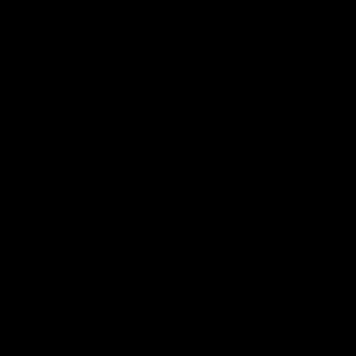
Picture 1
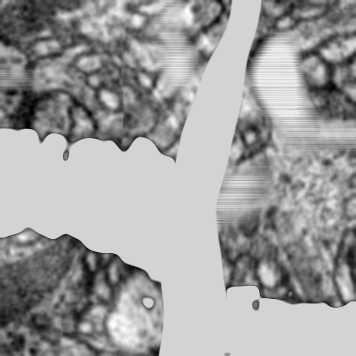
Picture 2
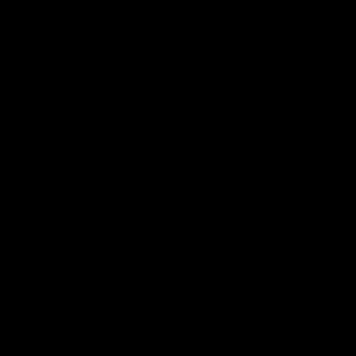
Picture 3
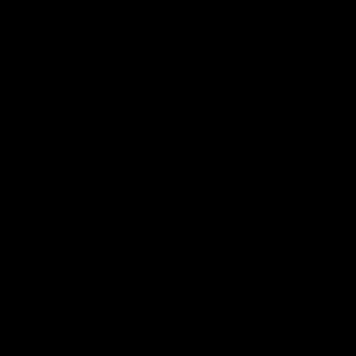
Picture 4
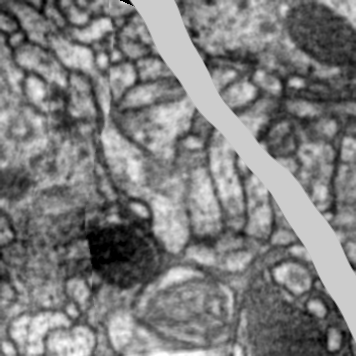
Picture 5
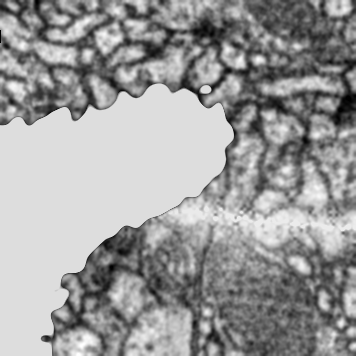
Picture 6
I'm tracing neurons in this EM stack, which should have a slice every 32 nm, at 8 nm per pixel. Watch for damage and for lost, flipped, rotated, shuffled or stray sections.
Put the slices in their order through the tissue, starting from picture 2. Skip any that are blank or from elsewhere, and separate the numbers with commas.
2, 5, 6

